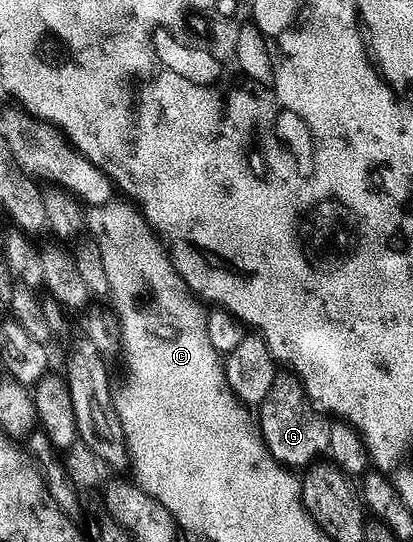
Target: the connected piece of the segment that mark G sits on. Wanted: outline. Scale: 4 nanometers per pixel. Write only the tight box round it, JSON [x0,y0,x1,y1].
[255,371,330,469]

